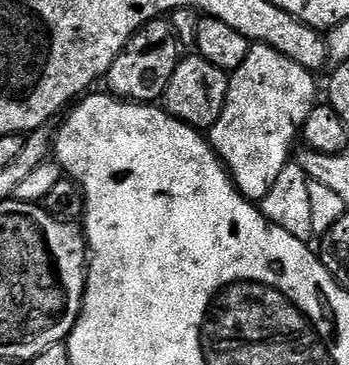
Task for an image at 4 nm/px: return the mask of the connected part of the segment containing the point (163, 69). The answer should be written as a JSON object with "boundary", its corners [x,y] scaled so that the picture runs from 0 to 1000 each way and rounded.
{"boundary":[[[464,47],[436,52],[372,104],[344,156],[321,167],[309,200],[298,208],[298,227],[315,236],[307,238],[312,258],[330,271],[355,271],[364,282],[441,288],[481,244],[481,222],[493,222],[493,200],[504,200],[513,159],[516,121],[499,96],[496,68]]]}

